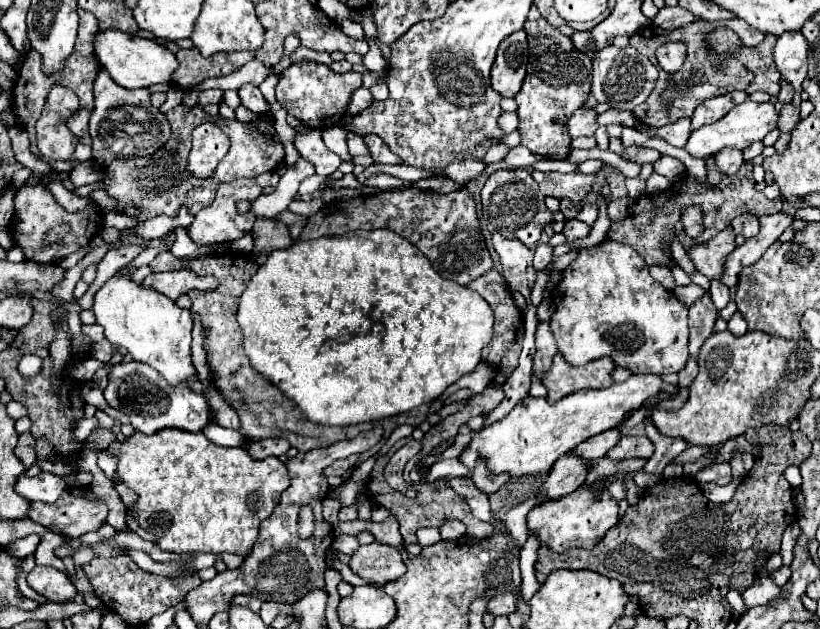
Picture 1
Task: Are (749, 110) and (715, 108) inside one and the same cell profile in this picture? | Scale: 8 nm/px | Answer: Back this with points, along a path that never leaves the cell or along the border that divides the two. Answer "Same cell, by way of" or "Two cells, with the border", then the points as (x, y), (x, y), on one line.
Two cells, with the border (691, 132), (697, 131), (697, 128), (716, 123), (734, 107), (748, 100)

